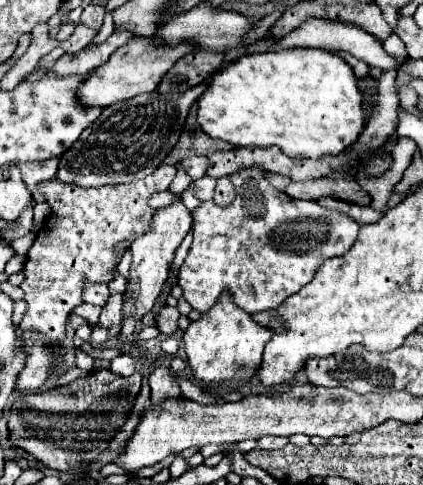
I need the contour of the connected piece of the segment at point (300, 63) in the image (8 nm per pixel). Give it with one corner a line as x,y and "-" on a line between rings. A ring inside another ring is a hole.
287,48
287,50
279,50
279,52
265,52
265,54
247,54
241,56
239,60
215,70
209,76
211,82
207,82
205,92
201,94
201,98
197,100
197,122
201,126
201,130
205,134
209,134
211,138
221,138
233,146
277,146
281,148
287,156
305,156
305,158
321,158
325,154
337,154
341,150
345,150
349,144
353,144
357,140
357,136
363,130
363,122
365,122
365,114
363,114
363,98
361,92
357,88
357,80
355,74
351,70
351,66
347,66
347,62
327,50
315,50
315,48

